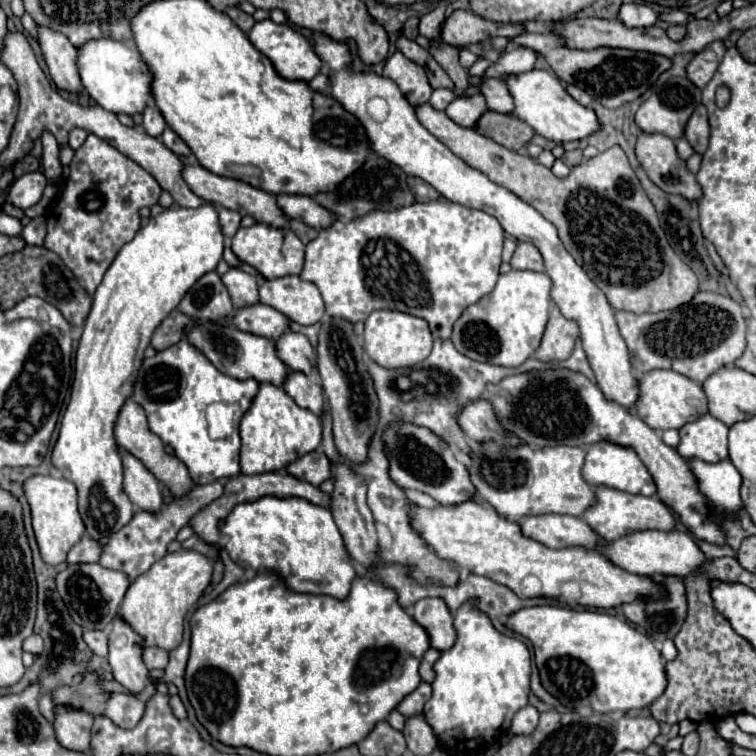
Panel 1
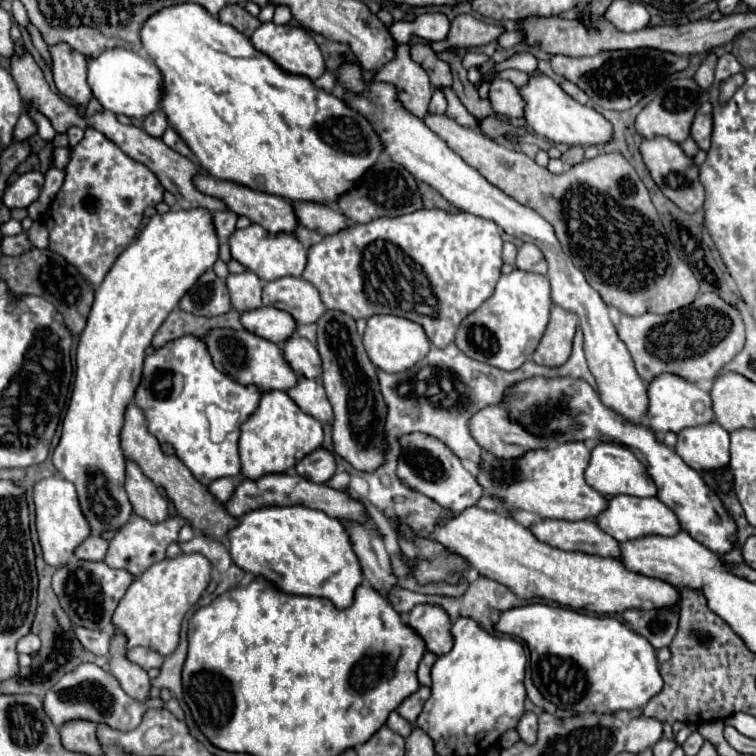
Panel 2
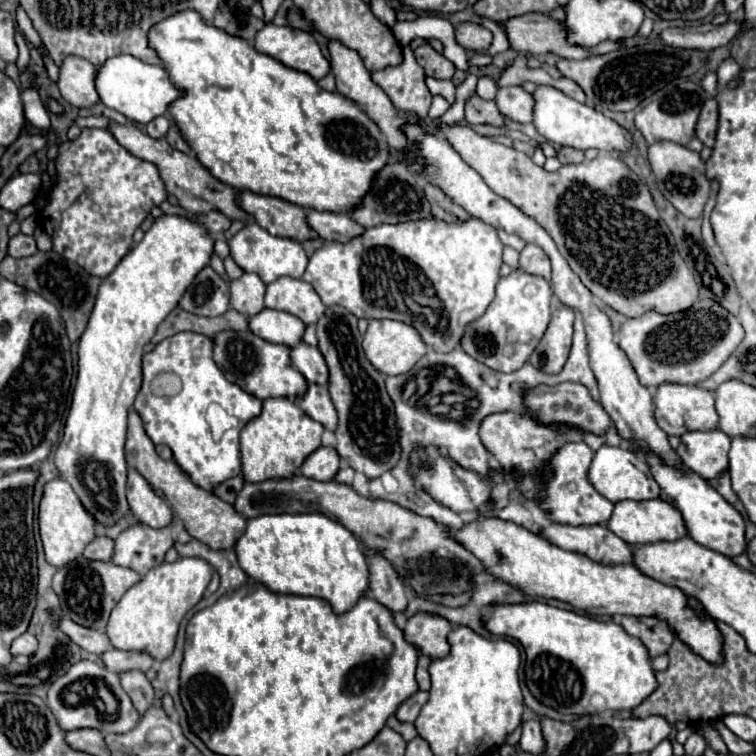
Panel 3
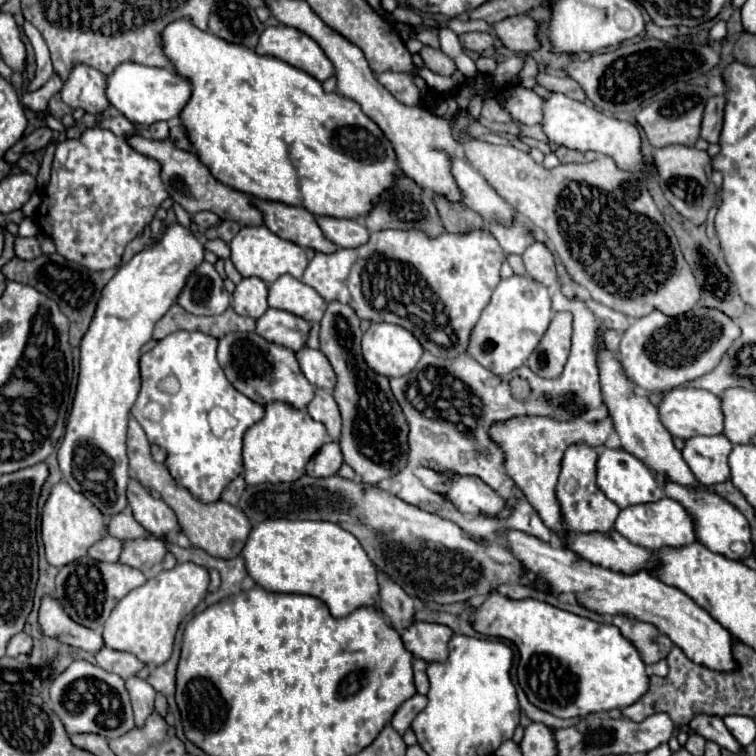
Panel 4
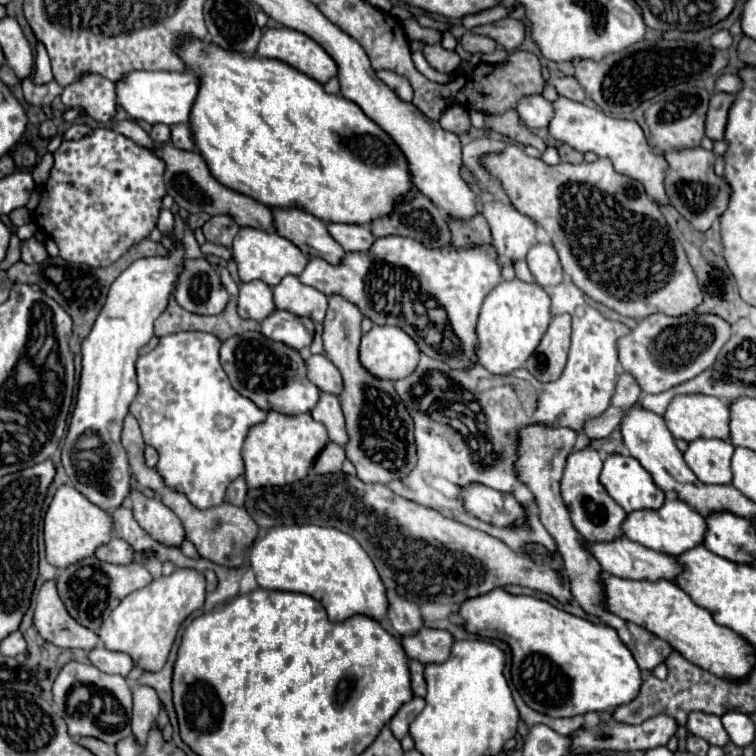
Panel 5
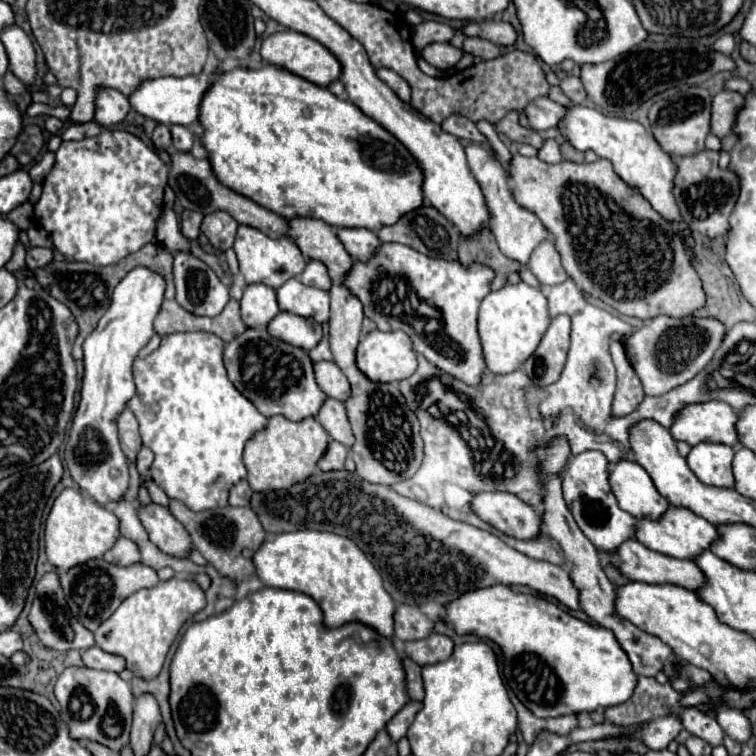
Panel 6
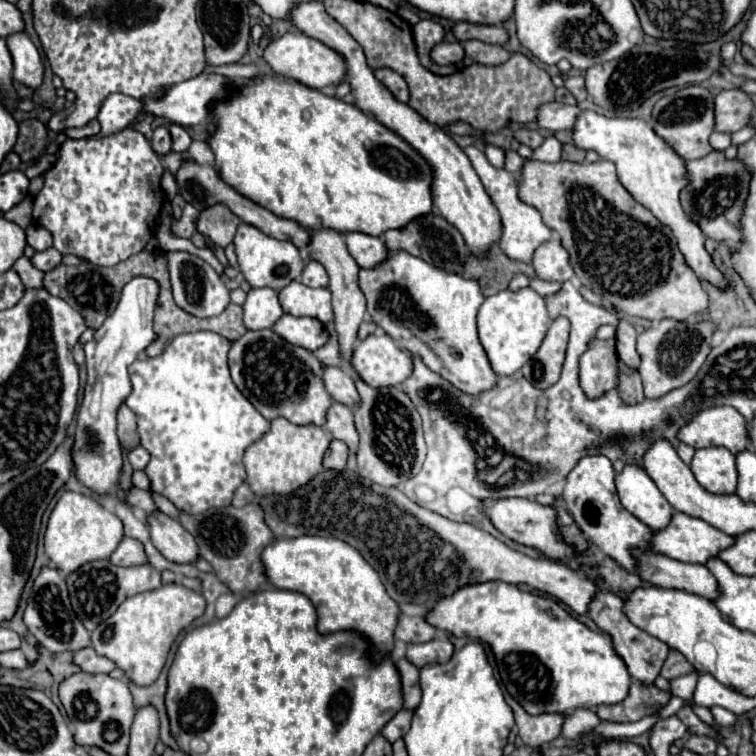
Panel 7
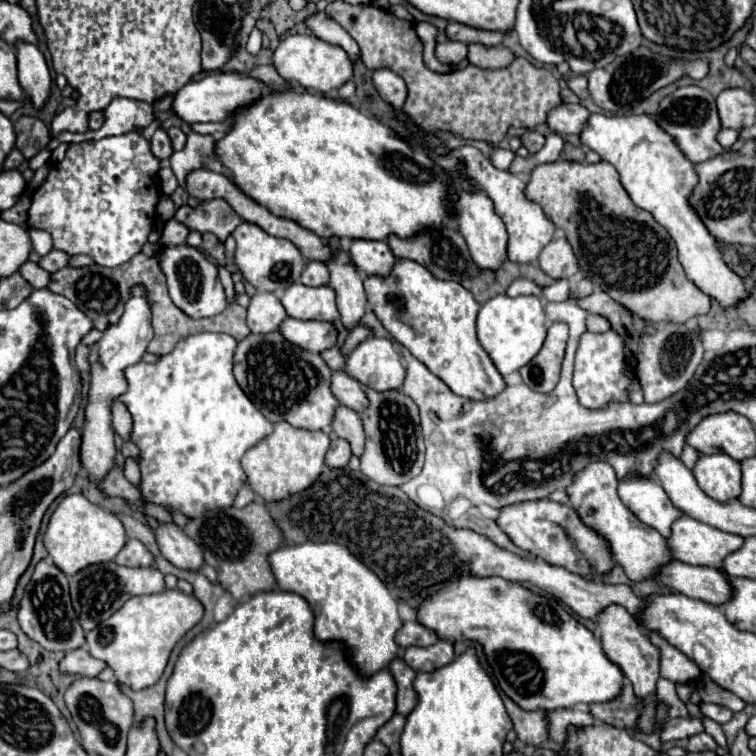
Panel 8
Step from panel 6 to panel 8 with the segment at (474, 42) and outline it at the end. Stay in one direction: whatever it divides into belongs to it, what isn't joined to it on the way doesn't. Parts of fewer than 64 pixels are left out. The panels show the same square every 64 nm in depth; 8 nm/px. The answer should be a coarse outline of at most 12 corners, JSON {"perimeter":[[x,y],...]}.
{"perimeter":[[468,44],[480,68],[504,68],[514,60],[506,46]]}

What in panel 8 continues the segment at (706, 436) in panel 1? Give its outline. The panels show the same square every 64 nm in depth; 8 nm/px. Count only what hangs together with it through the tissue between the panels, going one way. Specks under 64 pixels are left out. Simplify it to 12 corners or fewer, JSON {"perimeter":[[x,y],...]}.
{"perimeter":[[700,454],[692,472],[718,502],[740,496],[740,464]]}

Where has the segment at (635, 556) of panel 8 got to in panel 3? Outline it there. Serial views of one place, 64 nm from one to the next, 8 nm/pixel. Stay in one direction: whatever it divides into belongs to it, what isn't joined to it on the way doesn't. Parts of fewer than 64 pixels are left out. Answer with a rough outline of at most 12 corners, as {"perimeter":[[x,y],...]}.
{"perimeter":[[568,442],[536,472],[552,522],[604,524],[612,502],[588,482],[592,450]]}

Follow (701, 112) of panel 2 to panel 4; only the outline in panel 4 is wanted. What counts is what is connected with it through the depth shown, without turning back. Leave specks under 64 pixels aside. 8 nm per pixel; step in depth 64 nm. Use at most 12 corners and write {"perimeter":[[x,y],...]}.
{"perimeter":[[724,96],[706,102],[700,138],[716,144],[724,120]]}

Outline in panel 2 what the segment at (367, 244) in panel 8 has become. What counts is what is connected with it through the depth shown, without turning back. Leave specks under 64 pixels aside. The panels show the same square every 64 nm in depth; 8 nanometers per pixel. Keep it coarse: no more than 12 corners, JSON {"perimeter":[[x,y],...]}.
{"perimeter":[[290,202],[300,224],[332,234],[348,220],[320,202]]}

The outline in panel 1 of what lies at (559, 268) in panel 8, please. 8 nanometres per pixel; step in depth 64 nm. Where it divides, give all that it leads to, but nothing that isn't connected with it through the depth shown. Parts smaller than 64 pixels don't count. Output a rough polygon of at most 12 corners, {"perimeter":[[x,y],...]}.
{"perimeter":[[518,242],[510,266],[544,270],[542,256],[530,242]]}

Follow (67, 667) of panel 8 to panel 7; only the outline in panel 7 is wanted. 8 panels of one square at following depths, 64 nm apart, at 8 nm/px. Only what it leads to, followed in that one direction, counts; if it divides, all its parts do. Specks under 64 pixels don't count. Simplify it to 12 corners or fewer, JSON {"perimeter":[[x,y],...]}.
{"perimeter":[[94,648],[74,654],[84,672],[112,672],[116,664]]}

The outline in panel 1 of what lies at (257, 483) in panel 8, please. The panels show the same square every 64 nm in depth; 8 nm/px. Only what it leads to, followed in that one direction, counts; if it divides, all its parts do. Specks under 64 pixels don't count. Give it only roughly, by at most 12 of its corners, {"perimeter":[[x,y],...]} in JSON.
{"perimeter":[[262,382],[242,416],[240,468],[278,472],[318,448],[320,416]]}

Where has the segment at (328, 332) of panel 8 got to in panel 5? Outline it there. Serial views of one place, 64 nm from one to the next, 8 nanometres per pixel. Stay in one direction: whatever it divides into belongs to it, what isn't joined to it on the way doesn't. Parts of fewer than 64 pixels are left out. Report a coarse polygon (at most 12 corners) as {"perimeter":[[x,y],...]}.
{"perimeter":[[286,310],[262,320],[260,332],[294,350],[312,344],[314,322]]}

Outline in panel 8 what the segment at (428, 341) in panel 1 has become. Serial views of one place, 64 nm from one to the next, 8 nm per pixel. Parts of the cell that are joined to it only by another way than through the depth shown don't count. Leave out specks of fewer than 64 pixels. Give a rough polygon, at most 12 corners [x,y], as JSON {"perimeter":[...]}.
{"perimeter":[[370,336],[346,360],[346,372],[374,390],[398,390],[402,354]]}

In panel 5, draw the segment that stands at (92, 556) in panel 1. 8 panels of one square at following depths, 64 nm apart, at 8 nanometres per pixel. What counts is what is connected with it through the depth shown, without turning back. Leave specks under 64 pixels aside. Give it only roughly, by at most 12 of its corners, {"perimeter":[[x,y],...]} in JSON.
{"perimeter":[[112,538],[96,548],[96,558],[110,564],[130,564],[132,546]]}

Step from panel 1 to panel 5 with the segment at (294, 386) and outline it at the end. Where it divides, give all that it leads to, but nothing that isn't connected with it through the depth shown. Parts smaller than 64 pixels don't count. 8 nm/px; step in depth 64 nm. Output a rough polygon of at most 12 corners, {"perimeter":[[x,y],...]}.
{"perimeter":[[320,392],[310,414],[326,426],[332,442],[344,446],[348,434],[338,396]]}

